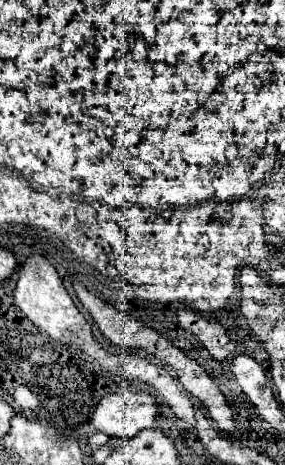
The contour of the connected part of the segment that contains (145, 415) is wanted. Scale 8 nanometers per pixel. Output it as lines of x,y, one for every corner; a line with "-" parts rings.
122,393
102,397
94,411
94,427
110,437
134,437
138,431
152,427
154,409
142,409
142,403
122,403

